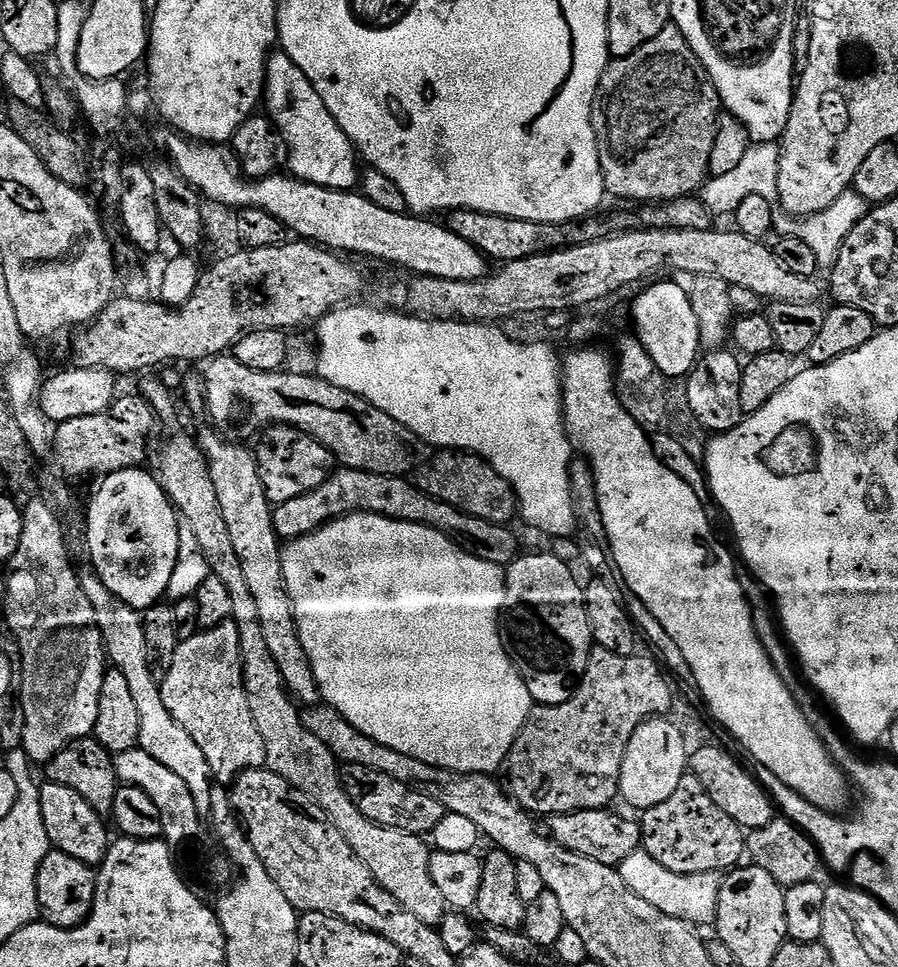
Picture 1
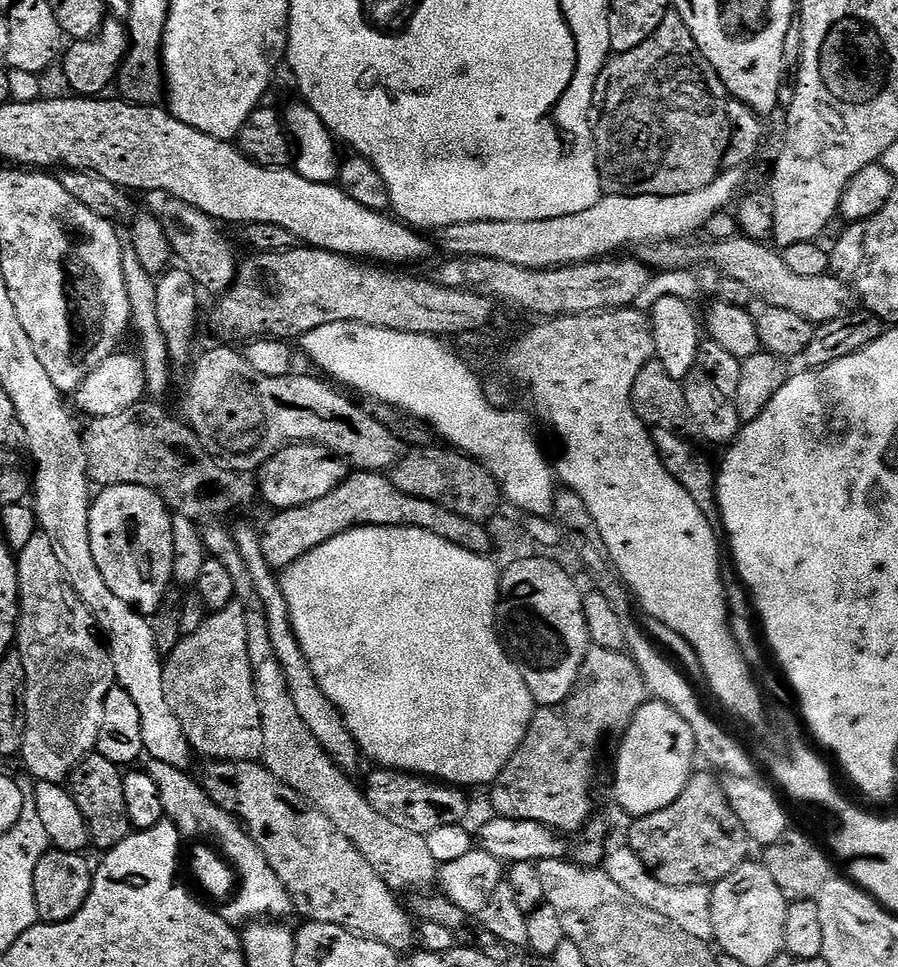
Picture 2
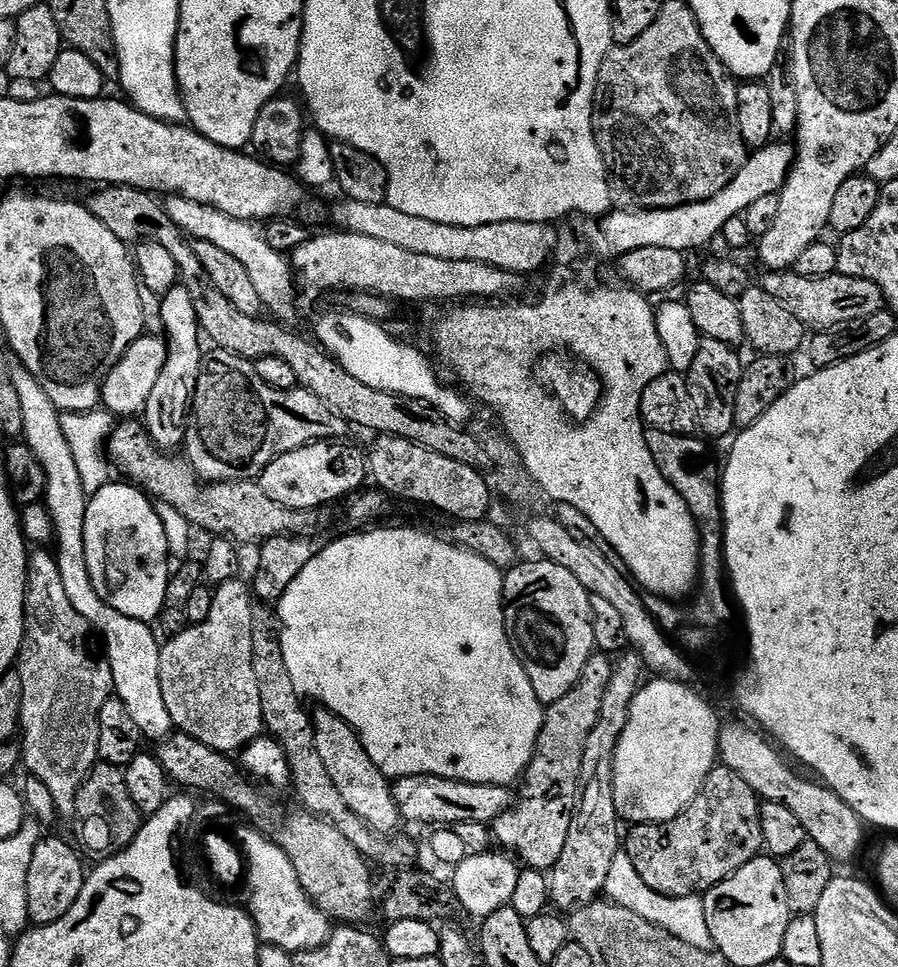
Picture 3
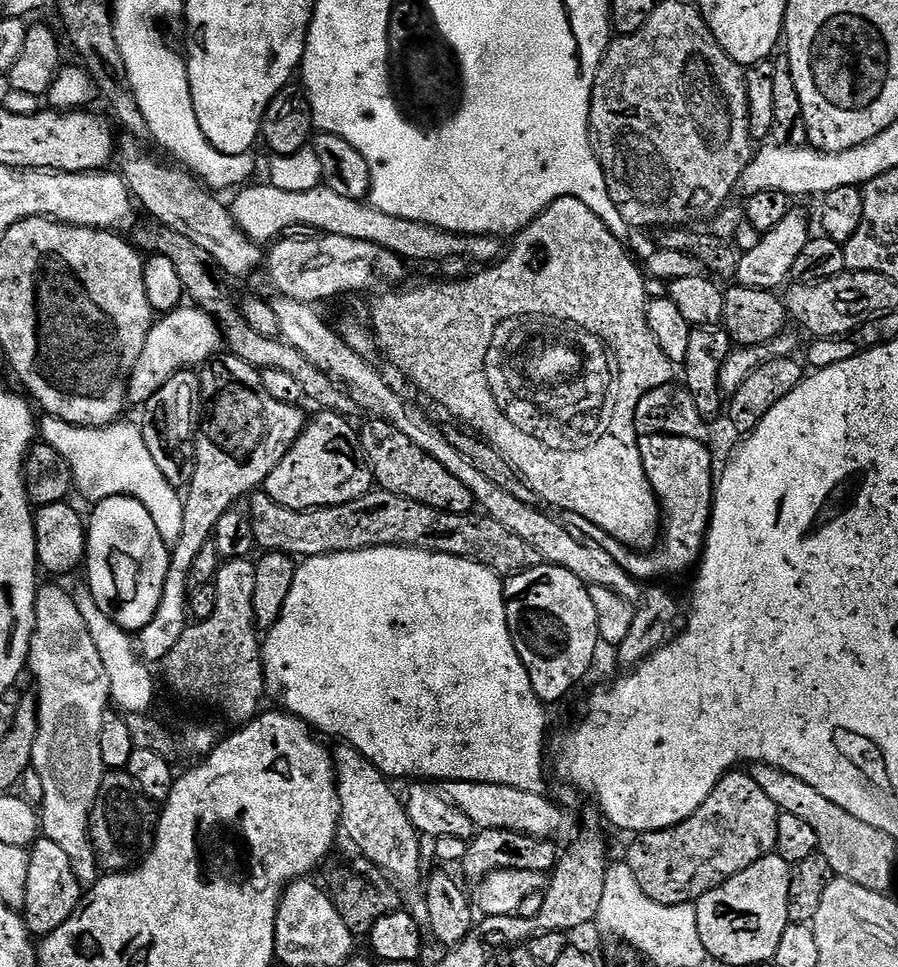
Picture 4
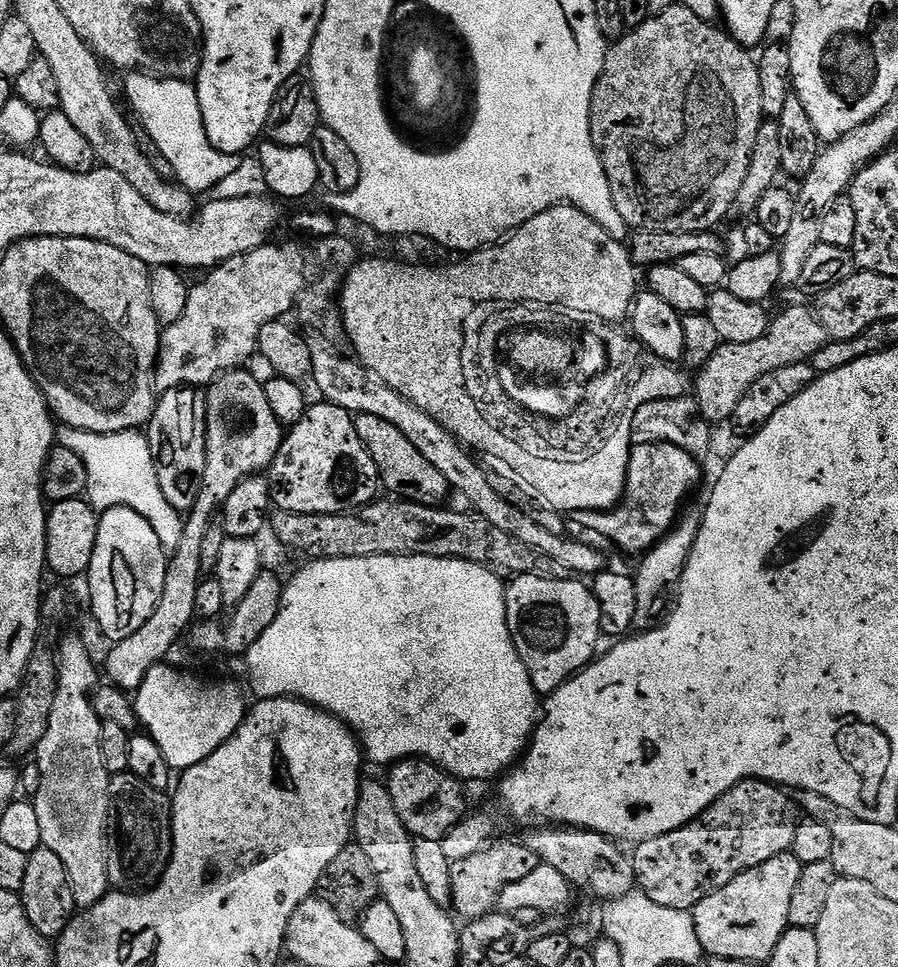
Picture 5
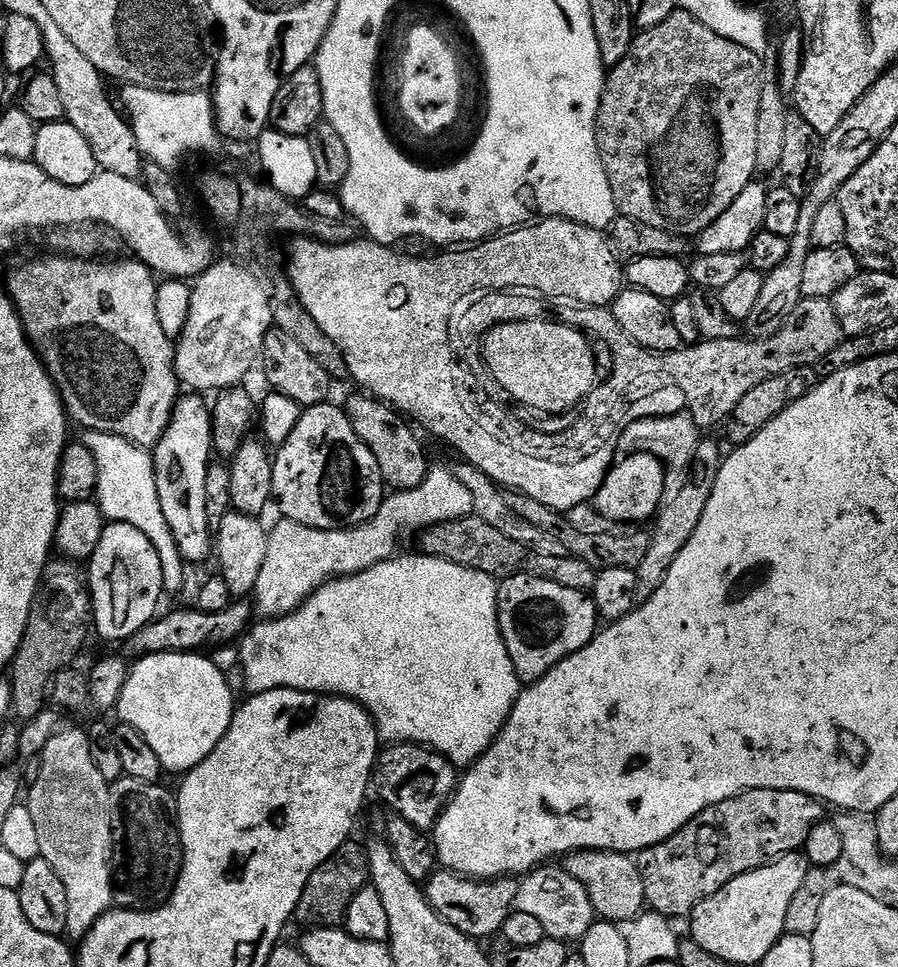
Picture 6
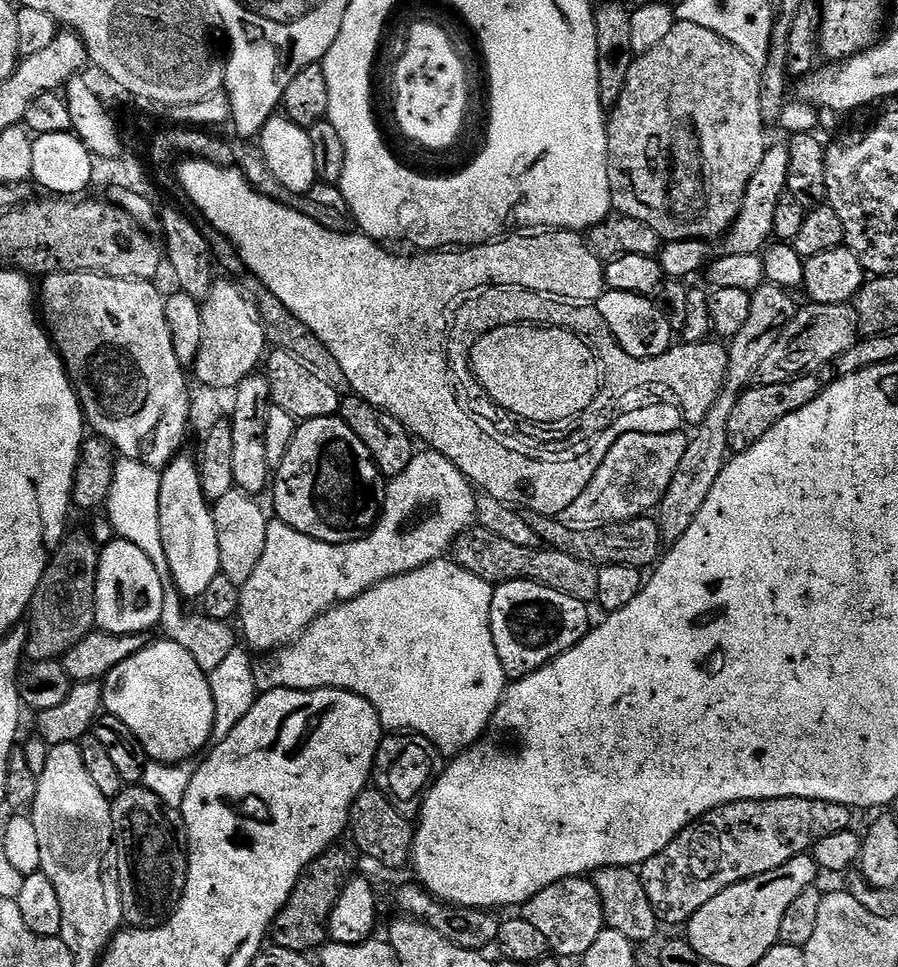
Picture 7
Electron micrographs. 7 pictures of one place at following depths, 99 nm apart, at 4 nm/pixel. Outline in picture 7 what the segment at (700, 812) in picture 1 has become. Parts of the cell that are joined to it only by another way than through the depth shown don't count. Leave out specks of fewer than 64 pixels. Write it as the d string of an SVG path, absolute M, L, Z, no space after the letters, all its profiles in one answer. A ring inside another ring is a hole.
M793 796L777 800L739 800L710 810L687 824L662 851L654 854L654 858L650 858L639 869L640 880L646 886L646 894L650 898L650 906L654 906L657 921L687 925L689 918L698 914L698 910L702 910L710 898L722 894L722 890L758 874L778 870L778 866L786 866L790 858L805 855L812 845L828 834L849 831L853 827L852 816L853 809L845 804Z

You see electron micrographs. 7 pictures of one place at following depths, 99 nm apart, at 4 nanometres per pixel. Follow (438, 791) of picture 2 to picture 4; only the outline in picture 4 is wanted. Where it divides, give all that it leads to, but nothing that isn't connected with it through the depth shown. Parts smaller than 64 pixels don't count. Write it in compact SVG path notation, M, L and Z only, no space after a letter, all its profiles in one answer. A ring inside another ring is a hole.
M461 780L451 781L450 788L452 788L452 792L450 791L452 804L458 806L462 810L462 814L466 814L466 818L470 818L477 829L501 828L502 830L517 832L523 836L533 836L535 840L559 842L564 846L571 844L578 835L577 817L575 820L570 813L563 812L554 801L547 800L547 798L544 797L544 794L541 794L540 792L527 792L526 790L518 790L517 788L511 788L510 786L479 784L478 782L462 782Z

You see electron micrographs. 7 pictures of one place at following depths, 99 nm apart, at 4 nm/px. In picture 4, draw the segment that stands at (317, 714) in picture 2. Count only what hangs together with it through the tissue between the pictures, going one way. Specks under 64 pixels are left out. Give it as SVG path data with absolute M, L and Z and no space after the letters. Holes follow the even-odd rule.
M340 742L334 748L336 762L336 788L340 791L340 823L343 835L348 835L356 843L356 848L361 857L376 864L389 877L400 880L412 880L420 872L420 843L422 837L410 822L408 810L403 799L396 797L396 792L391 788L389 777L379 772L354 746Z

